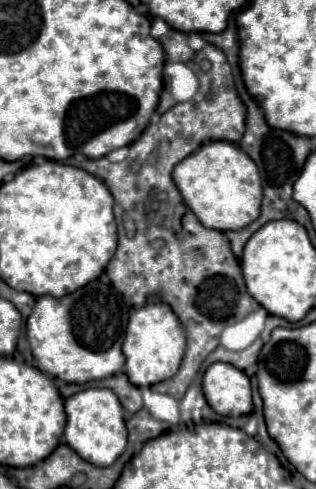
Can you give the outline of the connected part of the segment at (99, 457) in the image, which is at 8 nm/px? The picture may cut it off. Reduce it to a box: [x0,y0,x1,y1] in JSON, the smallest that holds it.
[64,388,126,466]

